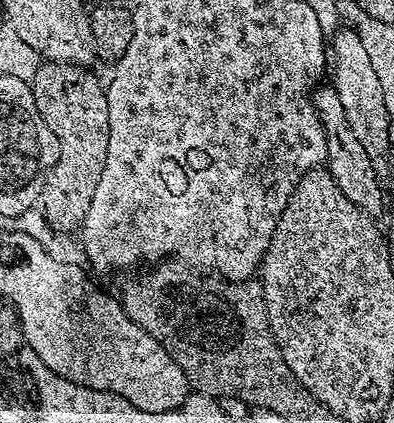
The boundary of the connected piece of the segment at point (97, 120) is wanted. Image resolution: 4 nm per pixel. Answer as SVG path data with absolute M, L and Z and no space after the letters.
M68 62L41 63L35 76L30 79L35 107L38 108L41 125L56 138L58 158L47 167L41 181L40 209L49 226L55 233L76 231L83 225L90 200L101 180L102 168L105 167L106 152L109 142L109 100L105 85L92 74L87 67Z

